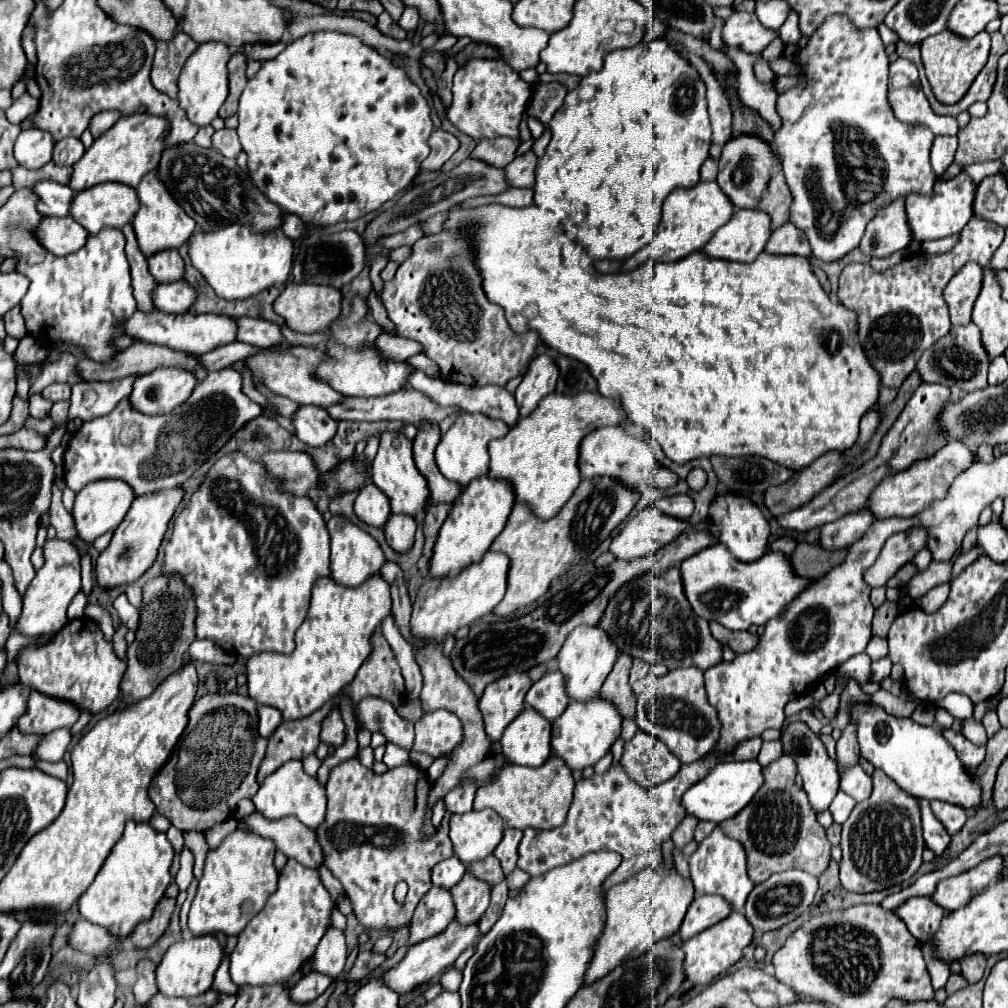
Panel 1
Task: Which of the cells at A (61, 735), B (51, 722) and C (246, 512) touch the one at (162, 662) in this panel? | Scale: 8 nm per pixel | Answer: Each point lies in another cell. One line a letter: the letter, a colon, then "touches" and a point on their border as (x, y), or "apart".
A: apart
B: apart
C: touches (192, 598)

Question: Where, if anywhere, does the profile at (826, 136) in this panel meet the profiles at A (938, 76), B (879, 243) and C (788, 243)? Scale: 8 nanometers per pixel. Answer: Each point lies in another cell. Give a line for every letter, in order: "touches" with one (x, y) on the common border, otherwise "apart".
A: apart
B: touches (876, 215)
C: touches (805, 235)

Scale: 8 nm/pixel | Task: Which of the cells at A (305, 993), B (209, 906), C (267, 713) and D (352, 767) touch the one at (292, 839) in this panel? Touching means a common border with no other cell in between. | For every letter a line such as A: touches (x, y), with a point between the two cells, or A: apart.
A: apart
B: touches (263, 837)
C: apart
D: touches (320, 846)

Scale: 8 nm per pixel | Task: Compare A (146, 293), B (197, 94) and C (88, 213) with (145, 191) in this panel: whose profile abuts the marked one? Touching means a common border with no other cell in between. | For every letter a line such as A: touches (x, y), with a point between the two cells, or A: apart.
A: touches (137, 242)
B: apart
C: touches (139, 205)

